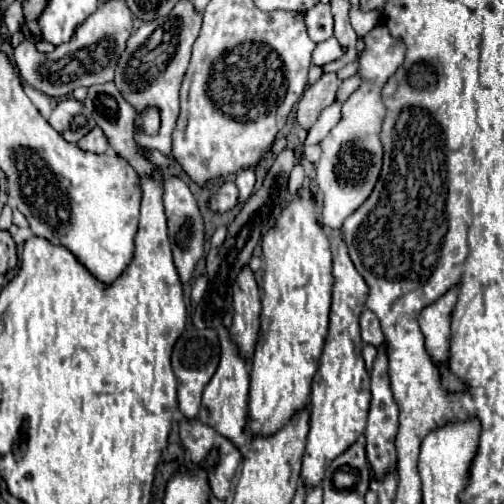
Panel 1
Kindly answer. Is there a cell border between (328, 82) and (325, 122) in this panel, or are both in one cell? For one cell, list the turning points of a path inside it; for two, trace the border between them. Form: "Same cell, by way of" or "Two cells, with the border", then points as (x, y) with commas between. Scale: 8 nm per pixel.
Two cells, with the border (307, 130), (315, 123), (321, 111), (336, 100)

